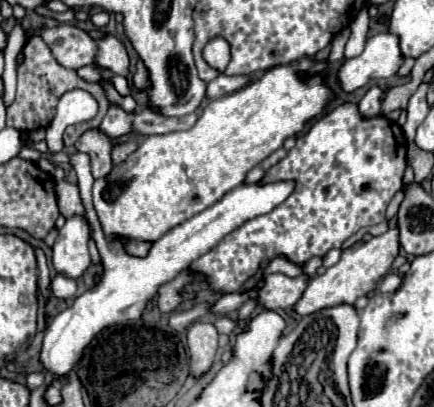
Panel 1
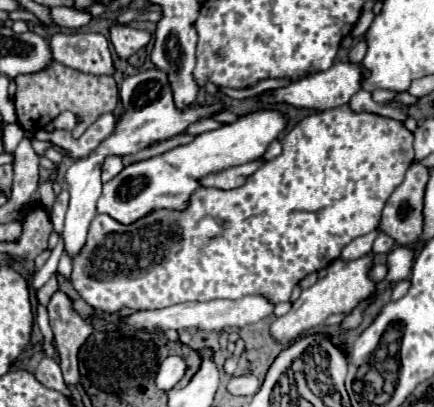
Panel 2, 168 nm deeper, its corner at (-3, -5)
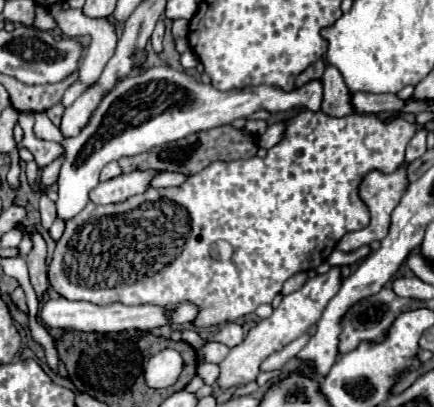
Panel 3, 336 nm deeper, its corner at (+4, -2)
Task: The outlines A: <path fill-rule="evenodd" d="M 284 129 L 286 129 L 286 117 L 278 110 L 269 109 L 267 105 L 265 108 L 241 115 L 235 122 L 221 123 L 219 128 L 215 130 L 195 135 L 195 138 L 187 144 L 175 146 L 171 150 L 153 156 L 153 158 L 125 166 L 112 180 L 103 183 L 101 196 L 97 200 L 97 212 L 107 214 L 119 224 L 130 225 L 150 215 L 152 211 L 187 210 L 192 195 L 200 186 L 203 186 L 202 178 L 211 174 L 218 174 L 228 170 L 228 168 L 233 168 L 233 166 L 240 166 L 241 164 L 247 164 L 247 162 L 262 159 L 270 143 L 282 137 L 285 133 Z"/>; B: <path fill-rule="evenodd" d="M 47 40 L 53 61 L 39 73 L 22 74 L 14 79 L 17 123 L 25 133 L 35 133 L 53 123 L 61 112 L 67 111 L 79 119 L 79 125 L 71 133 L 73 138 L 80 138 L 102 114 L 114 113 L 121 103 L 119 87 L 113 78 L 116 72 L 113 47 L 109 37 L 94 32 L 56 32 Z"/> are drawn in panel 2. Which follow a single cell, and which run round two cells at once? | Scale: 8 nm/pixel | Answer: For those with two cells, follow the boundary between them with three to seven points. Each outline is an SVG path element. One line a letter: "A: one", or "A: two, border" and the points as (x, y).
A: one
B: two, border (53, 61), (58, 61), (67, 67), (86, 73), (112, 76)

